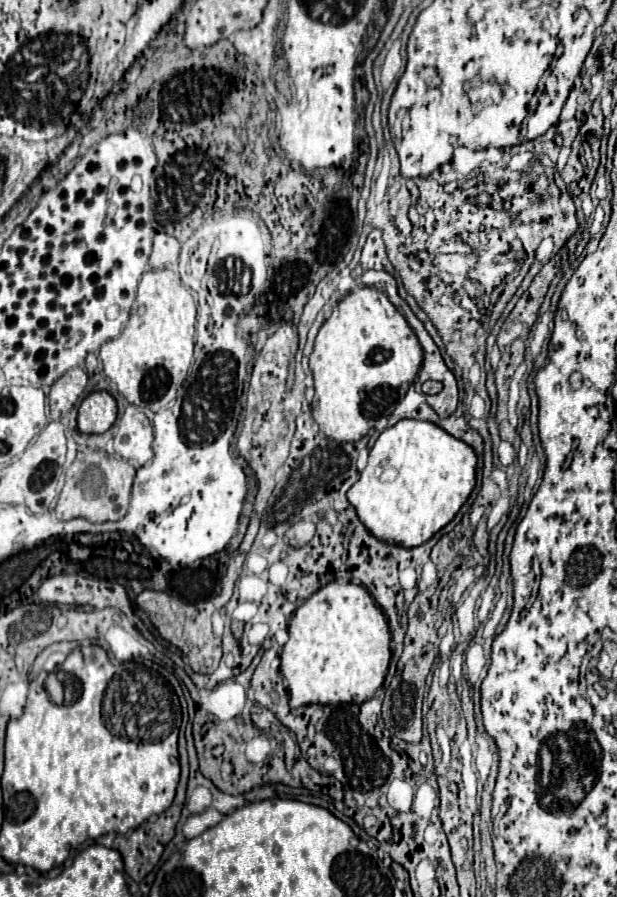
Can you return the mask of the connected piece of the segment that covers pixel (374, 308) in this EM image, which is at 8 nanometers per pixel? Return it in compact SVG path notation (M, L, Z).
M362 286L350 292L334 310L332 316L322 324L314 352L310 354L310 370L314 374L314 402L312 416L318 422L320 430L336 442L356 442L374 428L378 418L390 416L396 404L406 396L408 388L414 384L414 378L422 364L422 346L414 338L404 316L392 306L388 296L376 288Z

